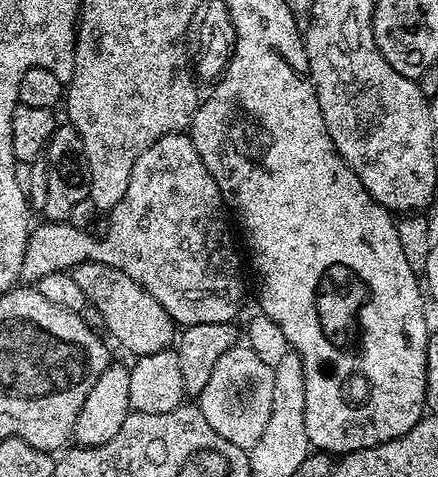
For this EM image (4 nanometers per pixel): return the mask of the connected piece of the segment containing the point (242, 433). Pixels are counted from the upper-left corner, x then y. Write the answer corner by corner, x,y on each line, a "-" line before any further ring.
237,344
218,359
218,364
214,364
214,373
198,399
202,416
206,416
210,428
214,428
222,440
238,444
238,448
249,452
258,440
262,440
262,432
266,432
266,424
270,424
273,404
274,368
258,360
258,352
246,344

